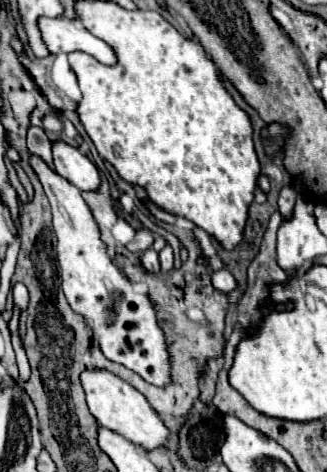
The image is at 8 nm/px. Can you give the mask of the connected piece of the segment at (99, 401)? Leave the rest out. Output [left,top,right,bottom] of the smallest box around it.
[81,368,169,450]

